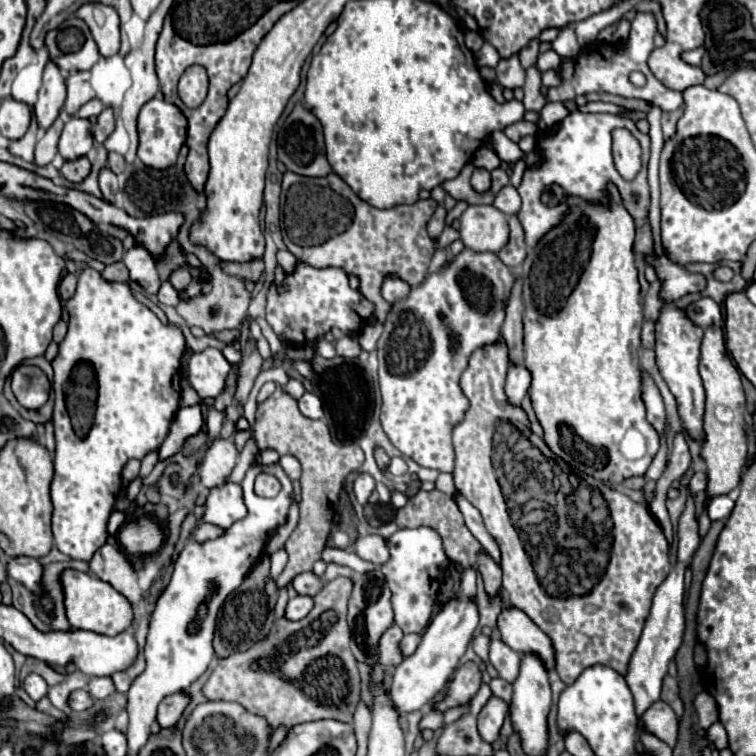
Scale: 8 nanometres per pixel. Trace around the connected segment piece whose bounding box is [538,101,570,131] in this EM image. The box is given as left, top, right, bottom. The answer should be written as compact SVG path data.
M550 101L550 103L540 111L540 123L538 123L540 131L546 131L548 127L560 123L568 113L570 113L570 109L566 109L562 103Z

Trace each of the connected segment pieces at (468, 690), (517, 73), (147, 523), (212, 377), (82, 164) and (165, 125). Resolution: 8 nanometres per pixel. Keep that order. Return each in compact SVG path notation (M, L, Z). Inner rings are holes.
M474 661L464 663L462 667L456 669L454 679L452 679L452 685L450 685L450 691L448 691L446 699L436 705L436 709L446 711L450 707L468 703L478 693L480 683L482 683L482 675L480 675L478 665Z
M512 55L510 59L500 59L500 63L496 65L496 81L502 87L508 87L508 89L522 87L524 75L526 75L526 71L520 65L518 55Z
M144 517L136 523L126 523L118 531L118 541L130 555L150 555L162 547L164 533L152 517Z
M206 349L202 355L192 355L188 363L188 377L182 387L194 387L202 399L212 399L224 391L230 365L218 349Z
M78 157L74 161L64 161L60 173L68 179L68 181L82 181L88 173L90 173L90 161L88 157Z
M154 97L150 99L138 117L138 135L140 135L140 145L138 145L138 157L144 165L152 167L152 169L168 169L176 163L180 147L186 141L186 127L188 121L186 117L180 113L180 109L168 101L164 101L162 97Z

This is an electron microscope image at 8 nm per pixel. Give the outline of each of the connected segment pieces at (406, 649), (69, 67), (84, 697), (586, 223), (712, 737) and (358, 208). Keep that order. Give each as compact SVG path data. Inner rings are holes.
M410 633L410 635L404 635L404 639L402 639L402 643L400 643L400 649L402 649L402 655L404 655L404 657L412 655L412 653L414 653L414 649L418 647L420 639L422 639L422 637L420 637L418 633Z
M82 23L80 27L80 33L84 35L84 45L78 49L78 51L68 51L64 53L58 45L58 33L50 33L48 37L48 51L50 51L50 59L60 67L60 69L66 69L66 71L74 71L74 69L90 69L98 59L100 59L100 53L98 53L98 47L94 43L94 39L90 37L90 31L88 27Z
M78 689L78 691L74 691L72 695L70 695L70 699L68 699L68 703L70 703L70 707L74 709L74 711L86 711L88 707L92 707L92 697L90 697L90 693L88 691L82 691L82 689Z
M610 185L610 195L612 195L612 207L602 207L602 205L592 205L586 203L584 199L570 199L570 213L564 217L564 221L554 227L546 237L540 239L540 243L536 245L536 259L534 265L524 267L522 271L522 285L524 285L524 353L526 353L526 369L532 375L530 381L530 399L532 399L532 409L544 429L544 441L546 445L552 449L554 455L562 457L566 463L570 463L574 469L580 469L586 475L592 475L604 483L622 483L628 477L634 475L642 475L646 473L646 469L650 467L656 451L658 451L658 433L656 429L646 421L646 409L642 407L642 399L640 399L640 387L642 387L642 371L640 371L640 361L638 361L638 347L640 347L640 329L642 329L642 299L640 299L640 285L638 285L638 271L634 267L634 251L632 251L632 243L634 243L634 219L630 217L630 213L622 207L620 203L620 195L616 191L614 185ZM564 287L572 287L572 291L568 295L564 295ZM626 429L638 429L648 443L648 453L638 459L638 461L628 461L622 457L622 453L618 451L618 443L624 435Z
M720 721L714 723L707 730L706 739L709 740L710 743L714 743L714 746L718 750L728 748L728 736Z
M292 171L284 173L282 181L282 195L284 195L284 243L288 251L302 263L310 267L338 267L346 271L348 275L356 275L360 279L358 291L374 303L374 317L382 323L386 319L386 311L390 311L390 305L382 299L380 287L386 281L386 277L396 277L406 281L408 285L418 285L428 273L430 259L434 255L434 241L426 233L426 223L436 211L438 203L434 199L416 201L412 205L398 205L392 209L376 209L362 201L336 173L330 173L326 177L302 177L294 175Z

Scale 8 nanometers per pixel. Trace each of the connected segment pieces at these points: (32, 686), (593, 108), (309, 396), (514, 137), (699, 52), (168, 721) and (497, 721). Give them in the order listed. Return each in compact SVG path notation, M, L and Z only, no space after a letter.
M30 673L30 675L24 679L22 689L30 695L32 701L40 701L40 699L46 697L46 693L48 693L46 681L44 681L40 675L36 675L36 673Z
M602 101L586 103L586 105L578 107L578 111L582 111L582 113L630 113L630 109L626 109L626 107L620 107L614 103L602 103Z
M304 393L300 399L298 399L298 409L304 417L310 417L310 419L320 419L324 415L322 411L322 401L314 395L314 393Z
M518 121L504 129L504 133L512 141L518 143L525 135L534 135L534 123L528 123L528 121Z
M704 45L698 49L682 53L681 58L688 64L699 66L705 53Z
M174 693L174 695L168 695L166 699L162 699L162 703L158 705L158 715L156 715L156 721L160 725L160 729L168 729L168 727L174 727L176 721L180 719L184 707L188 705L188 695L184 693Z
M492 695L488 703L482 707L482 711L478 713L478 731L482 739L486 739L488 743L494 743L498 739L498 733L506 715L508 715L508 703Z

